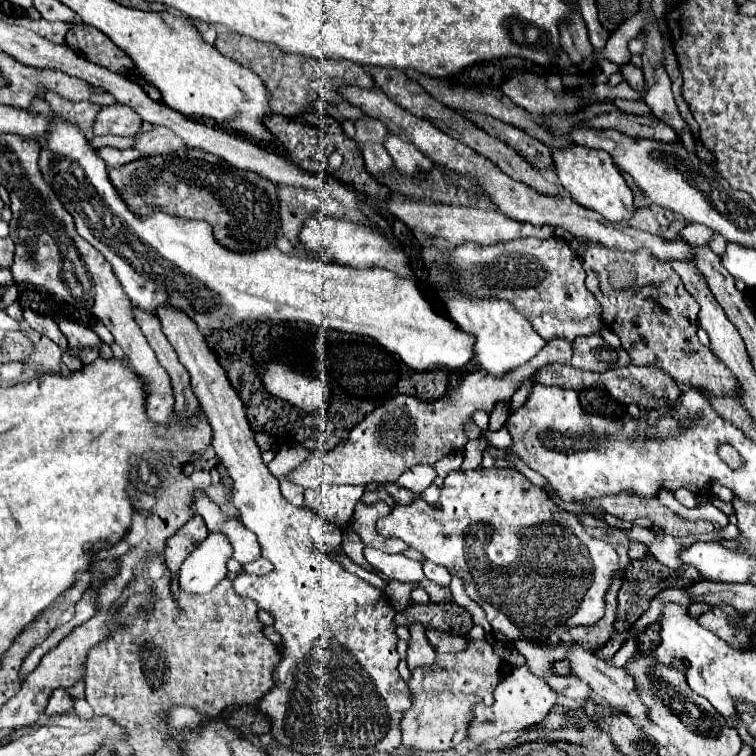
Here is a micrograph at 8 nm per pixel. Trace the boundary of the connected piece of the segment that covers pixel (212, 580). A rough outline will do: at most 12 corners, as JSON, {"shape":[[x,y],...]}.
{"shape":[[224,532],[184,560],[180,586],[210,592],[226,578],[232,544]]}

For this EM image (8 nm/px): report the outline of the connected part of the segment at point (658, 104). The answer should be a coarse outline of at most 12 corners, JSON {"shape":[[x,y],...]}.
{"shape":[[662,64],[644,102],[656,118],[682,132],[670,78]]}

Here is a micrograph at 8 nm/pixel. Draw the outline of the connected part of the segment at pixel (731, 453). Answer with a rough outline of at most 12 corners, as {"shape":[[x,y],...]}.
{"shape":[[728,444],[718,448],[720,458],[734,470],[742,468],[742,456]]}

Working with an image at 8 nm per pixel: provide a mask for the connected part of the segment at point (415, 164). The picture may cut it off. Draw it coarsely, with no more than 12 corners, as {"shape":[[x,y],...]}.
{"shape":[[386,134],[384,148],[404,174],[430,170],[432,160],[414,144]]}

